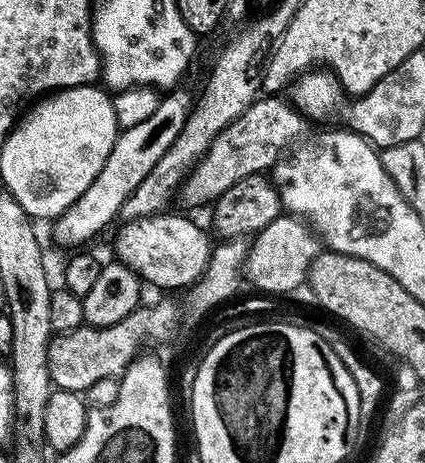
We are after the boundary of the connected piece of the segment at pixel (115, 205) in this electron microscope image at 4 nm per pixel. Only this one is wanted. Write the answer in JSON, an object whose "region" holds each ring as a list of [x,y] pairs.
{"region":[[[174,88],[158,101],[155,112],[143,120],[143,124],[135,124],[135,128],[127,128],[118,133],[115,144],[111,148],[111,156],[99,168],[99,176],[91,180],[87,192],[71,204],[71,208],[64,210],[59,217],[52,219],[53,238],[61,246],[73,246],[69,248],[81,248],[84,242],[89,241],[100,230],[105,229],[121,213],[123,204],[139,184],[163,160],[163,152],[175,144],[175,136],[183,132],[183,124],[187,120],[189,111],[193,109],[194,95],[188,94],[182,88]]]}

